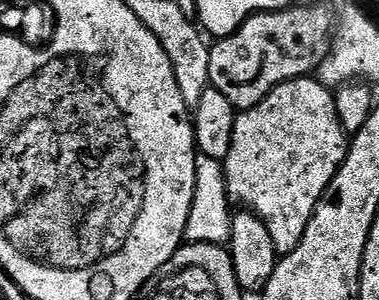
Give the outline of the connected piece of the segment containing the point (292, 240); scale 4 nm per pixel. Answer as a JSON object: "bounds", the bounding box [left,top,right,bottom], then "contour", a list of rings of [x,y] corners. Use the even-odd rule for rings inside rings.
{"bounds":[223,77,347,257],"contour":[[[306,77],[304,79],[292,79],[286,83],[280,83],[275,90],[267,96],[263,101],[259,101],[259,105],[255,105],[250,111],[242,111],[236,116],[234,121],[234,131],[231,137],[230,152],[227,153],[223,160],[225,168],[225,184],[229,190],[229,198],[234,204],[240,205],[242,208],[248,209],[254,215],[258,215],[267,225],[267,229],[271,233],[271,237],[277,246],[278,256],[284,257],[290,255],[292,251],[299,245],[299,241],[303,241],[303,233],[307,229],[307,225],[311,221],[311,217],[317,208],[317,202],[323,197],[323,193],[327,189],[327,185],[331,185],[331,181],[335,177],[335,173],[341,168],[341,162],[345,160],[347,150],[347,136],[343,125],[337,116],[335,109],[335,101],[333,100],[334,92],[330,90],[326,84],[322,83],[320,78]]]}

